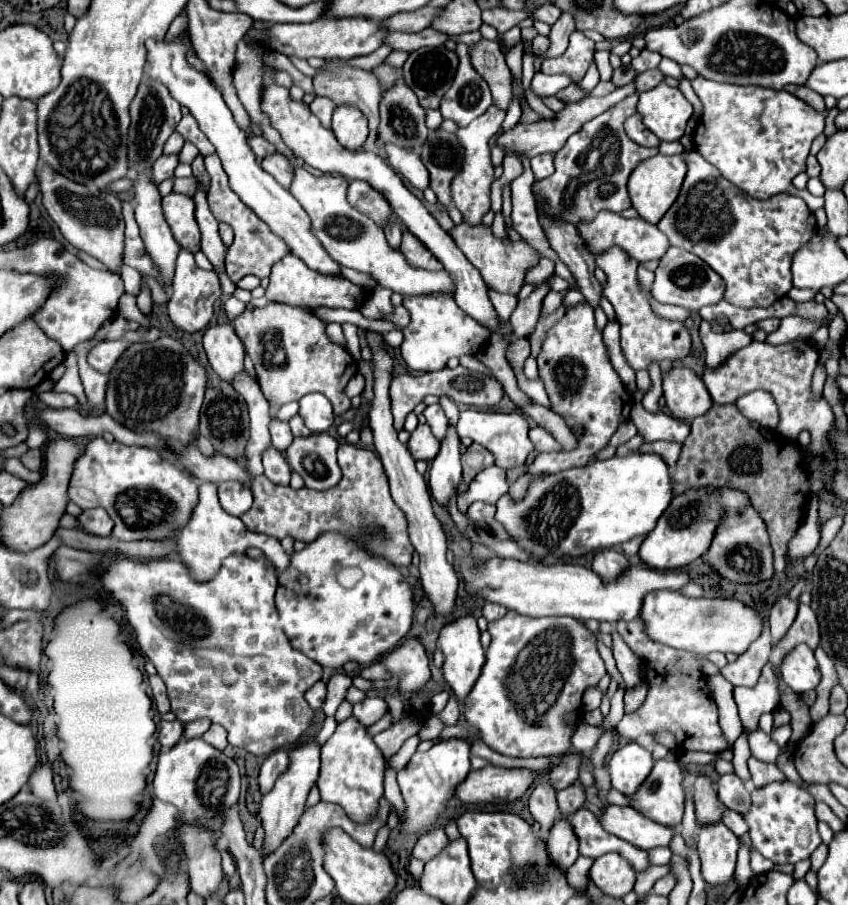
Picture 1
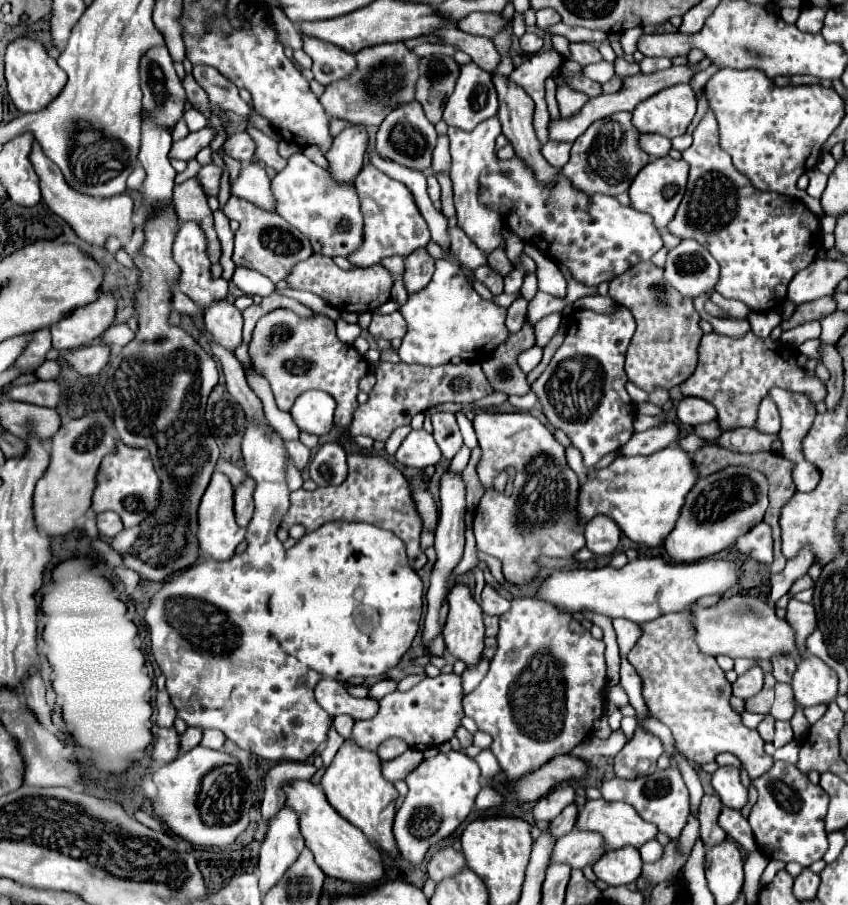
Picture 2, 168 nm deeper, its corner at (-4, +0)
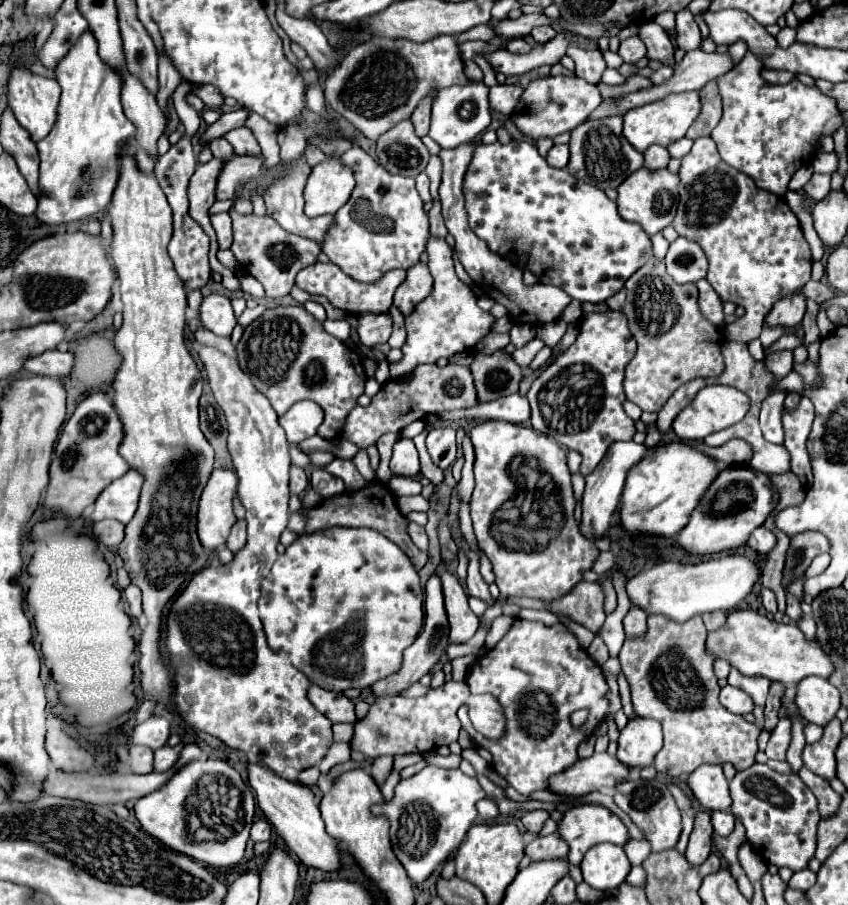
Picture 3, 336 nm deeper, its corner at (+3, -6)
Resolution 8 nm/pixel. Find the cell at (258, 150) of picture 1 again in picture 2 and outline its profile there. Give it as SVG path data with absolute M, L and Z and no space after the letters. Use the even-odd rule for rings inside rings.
M243 131L243 133L231 133L227 135L225 143L223 143L223 151L225 155L247 163L253 161L253 139Z

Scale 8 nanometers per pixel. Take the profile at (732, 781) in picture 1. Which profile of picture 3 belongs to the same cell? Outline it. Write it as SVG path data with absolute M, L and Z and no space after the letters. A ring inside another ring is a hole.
M720 765L698 767L690 775L688 785L706 811L730 811L732 799L728 791L728 781Z

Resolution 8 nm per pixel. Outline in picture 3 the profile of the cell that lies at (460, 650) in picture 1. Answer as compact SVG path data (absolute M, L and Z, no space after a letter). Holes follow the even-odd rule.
M440 571L442 589L444 589L444 603L450 621L450 643L466 643L478 629L478 617L468 607L468 595L460 585L458 577L450 571Z

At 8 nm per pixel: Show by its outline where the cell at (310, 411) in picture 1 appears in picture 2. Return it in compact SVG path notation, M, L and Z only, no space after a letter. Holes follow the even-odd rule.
M305 391L297 397L289 413L299 431L311 435L325 435L333 429L335 401L325 391Z

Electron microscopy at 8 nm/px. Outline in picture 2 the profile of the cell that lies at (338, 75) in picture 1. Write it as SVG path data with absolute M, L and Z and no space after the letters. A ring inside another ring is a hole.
M301 35L301 39L303 39L303 51L313 59L311 71L315 73L315 79L319 83L329 85L333 81L345 79L357 67L353 53L347 53L345 49L337 45L329 45L315 37Z

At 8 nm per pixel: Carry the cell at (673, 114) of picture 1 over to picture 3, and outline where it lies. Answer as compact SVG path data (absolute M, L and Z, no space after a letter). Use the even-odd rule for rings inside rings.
M686 91L678 95L668 95L660 101L654 101L650 105L636 107L624 115L624 137L642 153L646 151L652 143L658 143L662 147L668 147L670 143L682 139L692 125L692 121L700 113L700 99L698 91Z

